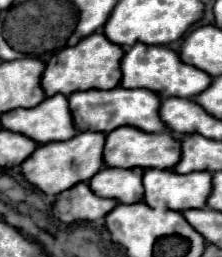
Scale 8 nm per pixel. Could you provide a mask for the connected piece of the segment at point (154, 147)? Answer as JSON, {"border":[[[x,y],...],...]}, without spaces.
{"border":[[[119,127],[105,137],[103,147],[103,161],[107,167],[121,167],[121,169],[171,169],[179,161],[179,141],[171,135],[153,135],[143,133],[135,127]]]}

